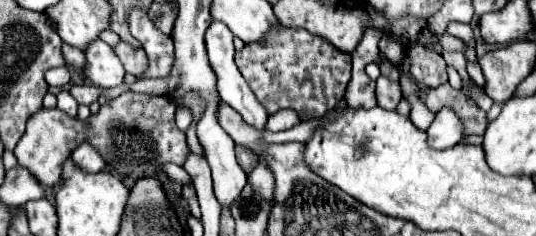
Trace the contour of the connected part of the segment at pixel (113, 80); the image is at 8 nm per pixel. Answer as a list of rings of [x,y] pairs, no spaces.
[[[97,39],[95,43],[91,43],[91,47],[87,47],[85,57],[87,57],[85,77],[93,85],[97,85],[97,87],[117,87],[117,85],[123,83],[123,77],[125,77],[123,63],[119,61],[115,51],[107,43]]]

